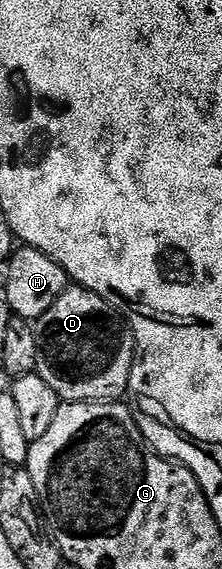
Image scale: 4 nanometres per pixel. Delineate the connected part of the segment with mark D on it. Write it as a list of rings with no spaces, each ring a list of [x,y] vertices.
[[[69,285],[62,296],[50,304],[50,312],[35,319],[34,329],[40,345],[38,373],[50,388],[54,388],[54,392],[58,392],[61,403],[106,402],[123,399],[128,394],[132,362],[136,359],[136,337],[128,326],[128,319],[102,296],[84,286]]]

